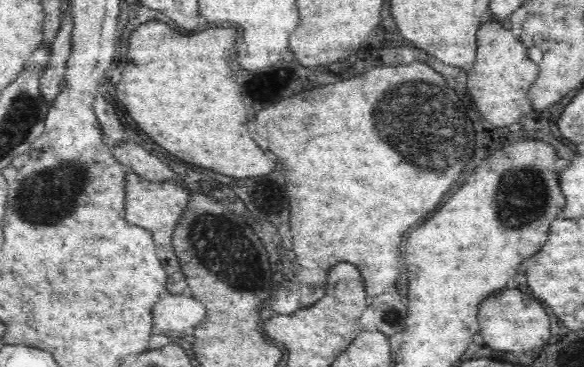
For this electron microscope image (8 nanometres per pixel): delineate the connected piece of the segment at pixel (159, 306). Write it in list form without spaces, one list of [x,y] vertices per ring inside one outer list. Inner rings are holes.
[[[172,294],[162,297],[154,307],[154,323],[164,329],[164,335],[170,337],[170,343],[175,342],[182,347],[190,347],[193,331],[184,331],[196,327],[206,315],[206,307],[182,294]]]

